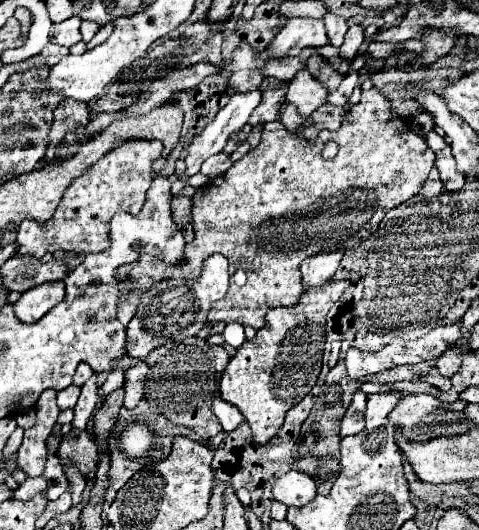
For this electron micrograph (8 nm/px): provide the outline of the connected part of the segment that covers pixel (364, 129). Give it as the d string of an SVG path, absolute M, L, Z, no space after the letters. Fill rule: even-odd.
M375 86L361 92L359 104L355 104L345 114L339 130L321 130L317 140L311 144L287 132L279 122L267 122L259 146L245 154L239 162L235 162L225 172L225 176L217 176L205 194L195 194L191 210L191 226L195 230L195 238L193 242L185 244L185 258L169 266L153 256L143 256L129 266L129 278L125 278L125 274L119 270L117 318L127 326L127 322L135 314L141 290L149 288L151 282L179 276L195 278L205 258L209 258L211 254L223 254L229 260L231 284L227 294L221 300L213 302L207 322L239 322L259 330L265 324L263 318L267 310L297 304L303 292L299 264L305 256L325 250L359 248L377 230L379 222L391 208L407 202L421 190L429 176L429 170L433 168L433 162L435 152L429 150L425 136L409 130L407 120L395 114L391 102ZM327 142L335 142L339 146L339 152L333 160L325 160L321 156Z

